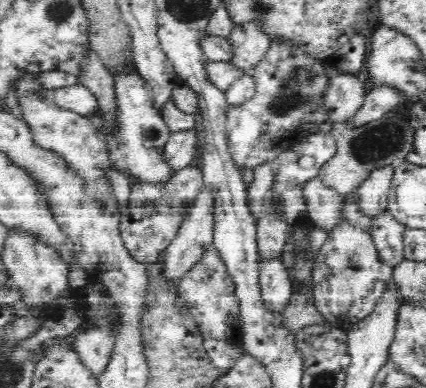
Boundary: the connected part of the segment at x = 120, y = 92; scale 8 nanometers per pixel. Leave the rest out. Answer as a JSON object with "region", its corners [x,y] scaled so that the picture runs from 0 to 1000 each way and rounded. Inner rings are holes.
{"region":[[[322,196],[268,198],[279,284],[284,284],[284,343],[277,366],[258,361],[261,423],[270,430],[298,430],[322,461],[357,479],[376,479],[392,490],[411,464],[415,441],[392,420],[390,371],[404,335],[392,325],[383,299],[364,289],[357,271],[354,229],[345,214]]]}

